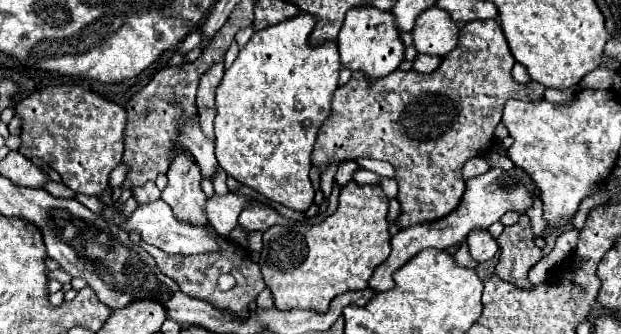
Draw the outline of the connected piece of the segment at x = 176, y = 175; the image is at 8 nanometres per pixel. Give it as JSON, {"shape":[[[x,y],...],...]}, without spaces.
{"shape":[[[185,149],[175,155],[167,171],[167,187],[161,191],[161,199],[169,203],[177,219],[191,221],[195,225],[205,223],[205,193],[201,191],[201,167],[195,157]]]}

